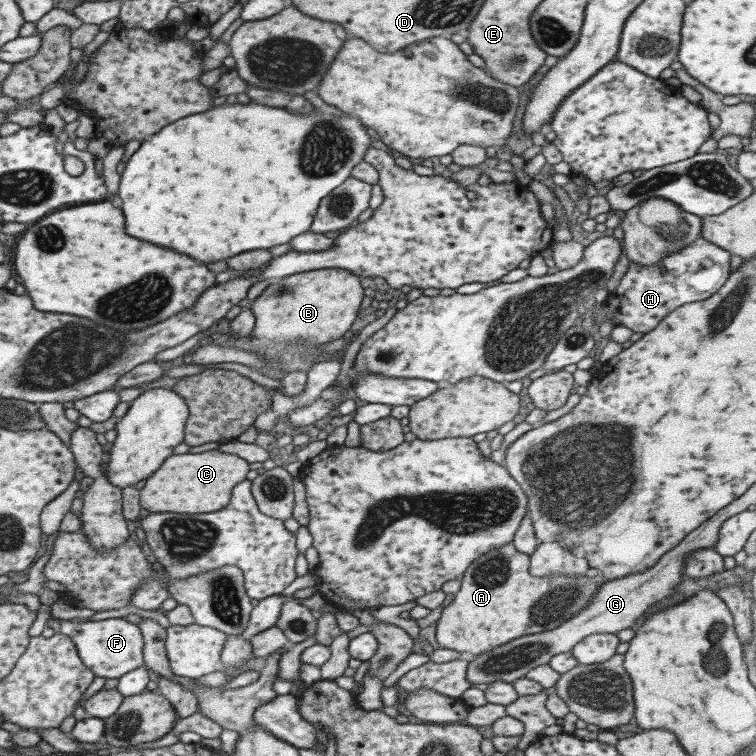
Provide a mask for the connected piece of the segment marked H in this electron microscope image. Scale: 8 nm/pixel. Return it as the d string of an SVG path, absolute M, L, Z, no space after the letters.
M701 236L681 250L669 252L657 265L628 263L618 287L608 292L602 303L592 302L594 321L611 320L615 326L626 326L632 332L649 332L655 325L682 304L708 299L727 280L730 253Z

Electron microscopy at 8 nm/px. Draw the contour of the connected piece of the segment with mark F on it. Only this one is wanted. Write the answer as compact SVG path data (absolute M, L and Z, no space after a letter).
M118 617L97 621L58 619L59 632L70 638L75 645L80 661L101 678L119 678L126 672L143 665L141 631L136 624Z

